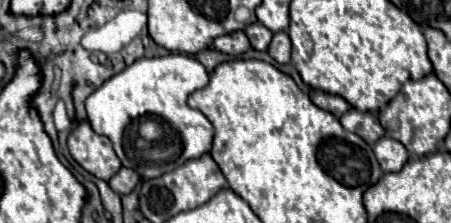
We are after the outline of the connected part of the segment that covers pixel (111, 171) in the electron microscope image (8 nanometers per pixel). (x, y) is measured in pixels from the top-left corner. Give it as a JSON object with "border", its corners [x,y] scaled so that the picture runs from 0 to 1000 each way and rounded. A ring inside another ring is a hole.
{"border":[[[182,538],[151,610],[155,700],[200,780],[222,807],[244,807],[266,762],[266,717],[248,673],[248,637],[204,583],[195,538]]]}

